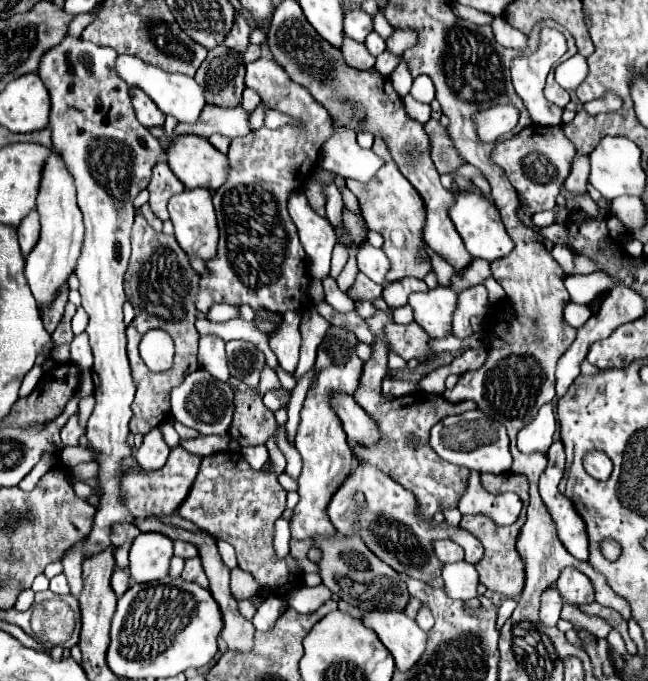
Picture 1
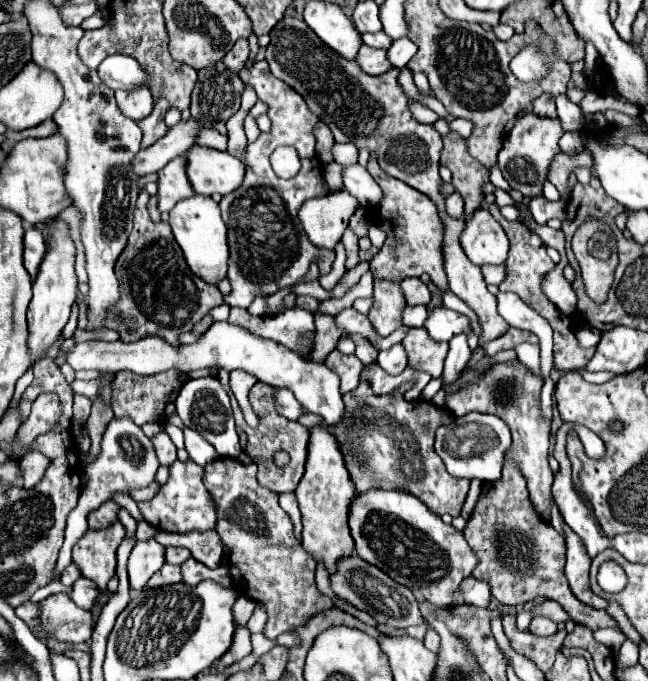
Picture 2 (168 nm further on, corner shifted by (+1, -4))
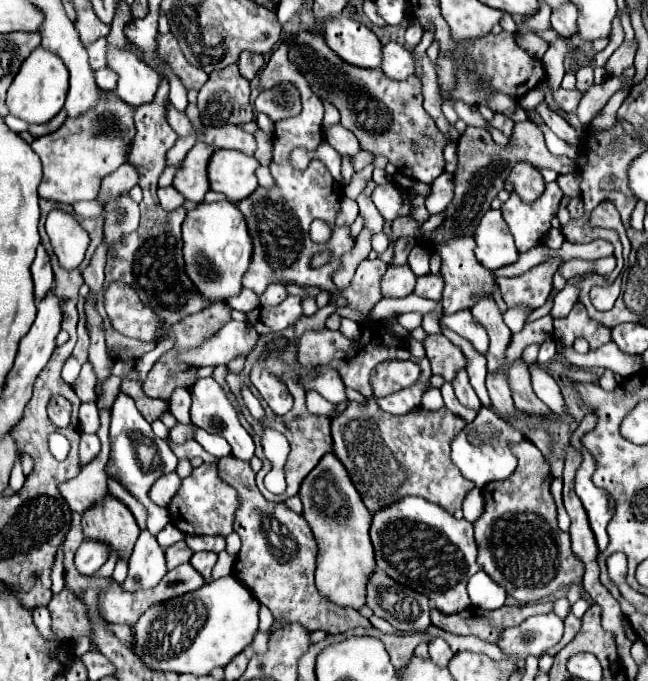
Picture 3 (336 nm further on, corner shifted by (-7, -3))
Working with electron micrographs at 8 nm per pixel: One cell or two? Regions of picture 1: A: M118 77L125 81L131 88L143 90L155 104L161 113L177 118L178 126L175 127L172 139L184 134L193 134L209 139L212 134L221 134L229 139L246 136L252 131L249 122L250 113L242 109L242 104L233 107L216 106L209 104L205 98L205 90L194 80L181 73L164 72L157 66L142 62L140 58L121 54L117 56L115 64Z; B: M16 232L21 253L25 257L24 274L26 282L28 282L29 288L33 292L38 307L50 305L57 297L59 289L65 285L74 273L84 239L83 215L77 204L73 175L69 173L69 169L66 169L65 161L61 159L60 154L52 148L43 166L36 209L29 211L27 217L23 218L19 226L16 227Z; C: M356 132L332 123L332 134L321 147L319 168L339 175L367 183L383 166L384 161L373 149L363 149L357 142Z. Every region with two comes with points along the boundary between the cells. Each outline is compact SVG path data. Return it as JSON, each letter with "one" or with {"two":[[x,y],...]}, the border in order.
{"A":{"two":[[208,103],[200,111],[200,116],[195,122],[191,124],[187,122],[180,123]]},"B":{"two":[[36,209],[39,218],[38,238],[24,255]]},"C":"one"}

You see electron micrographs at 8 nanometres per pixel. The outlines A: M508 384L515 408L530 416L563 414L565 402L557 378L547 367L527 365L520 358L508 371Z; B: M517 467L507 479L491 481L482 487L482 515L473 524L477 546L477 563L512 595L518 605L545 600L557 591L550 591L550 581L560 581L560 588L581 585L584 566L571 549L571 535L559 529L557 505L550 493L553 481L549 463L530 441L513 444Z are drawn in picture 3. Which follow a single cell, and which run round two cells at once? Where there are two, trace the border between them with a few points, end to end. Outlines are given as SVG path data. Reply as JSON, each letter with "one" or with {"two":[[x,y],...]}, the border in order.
{"A":{"two":[[528,365],[527,368],[533,392],[552,414]]},"B":"one"}

